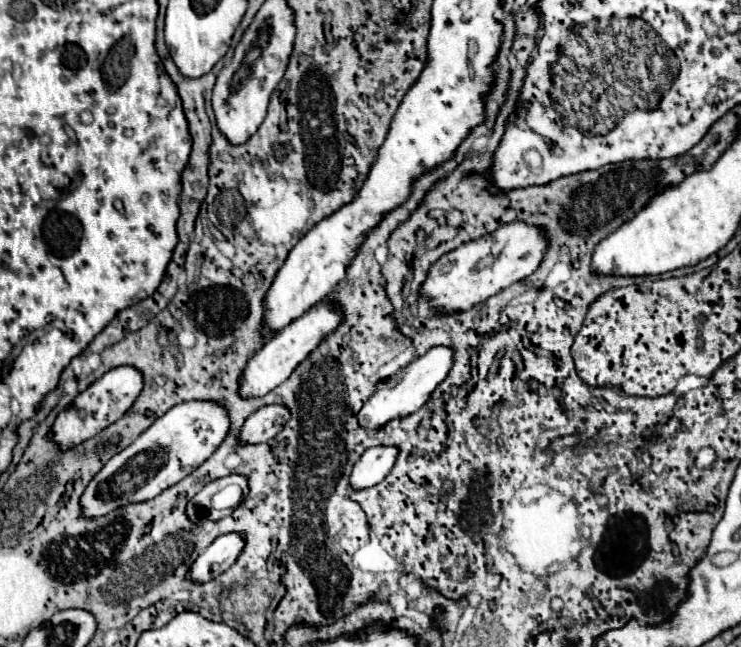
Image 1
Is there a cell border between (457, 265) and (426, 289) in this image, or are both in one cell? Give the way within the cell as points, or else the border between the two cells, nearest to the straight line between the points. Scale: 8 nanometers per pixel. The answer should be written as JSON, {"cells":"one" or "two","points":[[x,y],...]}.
{"cells":"one","points":[[441,287]]}

